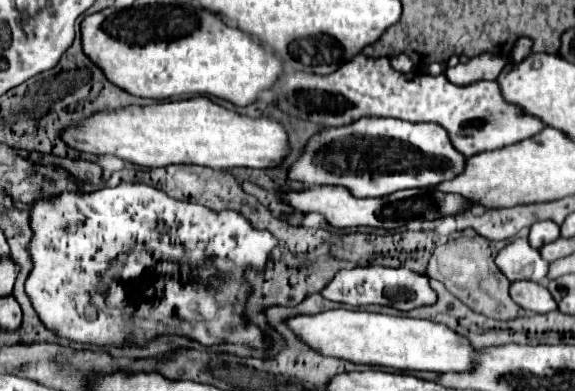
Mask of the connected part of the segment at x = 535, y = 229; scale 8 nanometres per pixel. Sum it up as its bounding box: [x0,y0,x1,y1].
[529,222,559,248]

